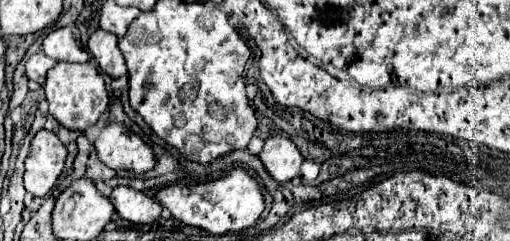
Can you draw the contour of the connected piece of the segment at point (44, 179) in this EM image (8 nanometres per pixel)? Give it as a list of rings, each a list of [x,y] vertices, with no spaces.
[[[39,130],[25,158],[25,190],[37,198],[47,196],[63,172],[67,148],[55,132]]]

